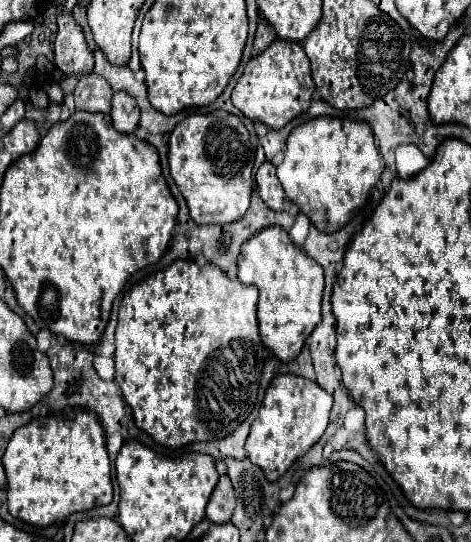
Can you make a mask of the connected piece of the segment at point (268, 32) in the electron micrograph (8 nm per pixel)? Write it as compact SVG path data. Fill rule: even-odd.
M259 17L257 33L255 33L255 41L253 41L253 51L255 51L255 53L261 53L273 39L275 39L273 27L269 25L269 21L267 21L265 17Z

